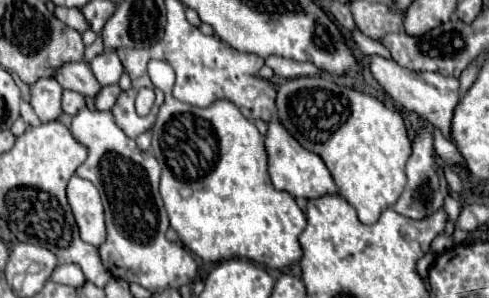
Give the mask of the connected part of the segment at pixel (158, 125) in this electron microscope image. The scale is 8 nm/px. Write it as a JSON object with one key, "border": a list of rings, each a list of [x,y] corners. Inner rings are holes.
{"border":[[[166,97],[152,127],[152,153],[162,167],[160,195],[178,239],[206,263],[246,257],[268,269],[284,269],[302,259],[298,235],[306,227],[306,215],[294,197],[276,191],[268,175],[264,135],[230,101],[216,101],[206,109]]]}

